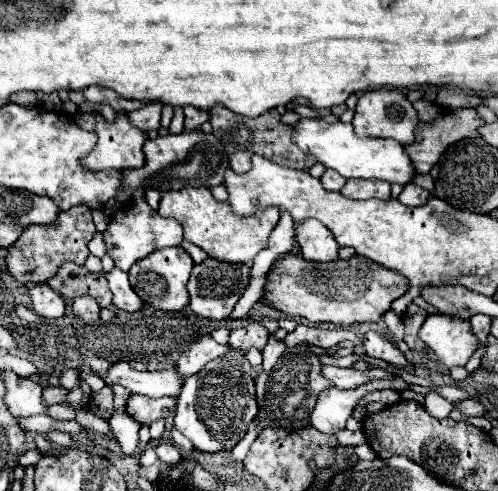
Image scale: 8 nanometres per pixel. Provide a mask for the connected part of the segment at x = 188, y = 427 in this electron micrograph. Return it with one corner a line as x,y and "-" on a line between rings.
229,348
225,356
219,356
205,364
203,370
189,376
177,396
175,426
193,442
197,450
221,452
231,450
247,432
249,424
259,412
255,398
255,380
251,376
251,364
245,352

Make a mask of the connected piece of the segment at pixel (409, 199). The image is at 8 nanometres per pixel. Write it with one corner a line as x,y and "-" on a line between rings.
407,184
403,188
403,192
399,194
399,202
405,206
421,206
427,202
427,198
429,198
429,192
415,184

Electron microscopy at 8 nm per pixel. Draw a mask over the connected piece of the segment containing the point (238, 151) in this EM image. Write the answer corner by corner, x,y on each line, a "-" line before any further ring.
215,104
211,108
211,126
213,126
213,136
221,140
229,162
231,162
231,170
235,174
245,174
251,170
251,156
259,154
265,156
269,160
273,160
275,164
287,166
287,168
297,168
297,170
309,170
315,164
315,158
307,152
301,152
295,142
291,140
293,136
293,126
287,126
281,122
281,114
273,108
257,118
245,118
239,116
227,108
223,108
223,104

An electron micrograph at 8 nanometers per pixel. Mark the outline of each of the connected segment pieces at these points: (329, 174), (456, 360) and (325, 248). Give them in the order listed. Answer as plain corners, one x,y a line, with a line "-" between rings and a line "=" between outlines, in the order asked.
325,170
325,174
321,176
321,182
323,182
323,186
325,186
327,190
339,192
347,180
345,180
341,174
337,174
335,170
=
429,314
419,330
419,336
439,356
439,362
445,368
465,366
467,360
473,356
473,352
479,348
479,338
471,332
469,320
459,318
455,314
=
303,220
295,222
295,240
299,244
299,252
309,262
335,262
339,244
331,236
331,230
323,226
319,220

